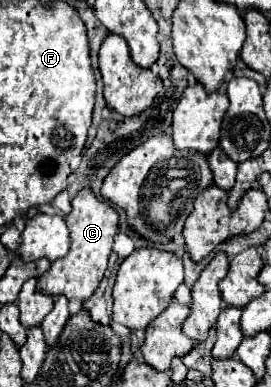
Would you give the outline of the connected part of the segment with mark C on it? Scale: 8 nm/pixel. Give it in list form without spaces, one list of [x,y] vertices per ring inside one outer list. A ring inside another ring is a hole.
[[[86,186],[74,196],[72,212],[66,216],[66,224],[68,224],[70,238],[72,238],[70,252],[64,258],[54,260],[50,264],[48,272],[44,272],[44,276],[38,278],[38,288],[40,292],[50,294],[50,296],[64,294],[68,300],[76,298],[84,302],[94,294],[100,280],[104,278],[108,256],[114,244],[114,236],[118,232],[118,214],[106,202],[100,202],[96,194],[92,192],[92,188]]]

